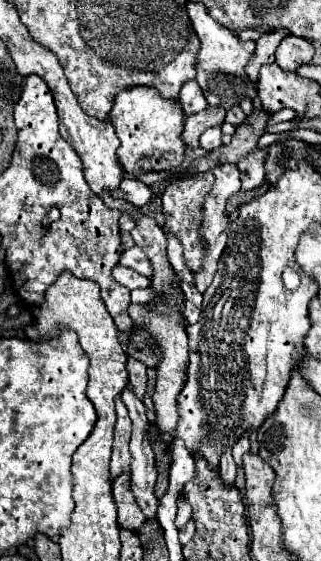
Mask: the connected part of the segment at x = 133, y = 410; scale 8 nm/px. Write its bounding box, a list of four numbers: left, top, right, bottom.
[122,387,158,519]

